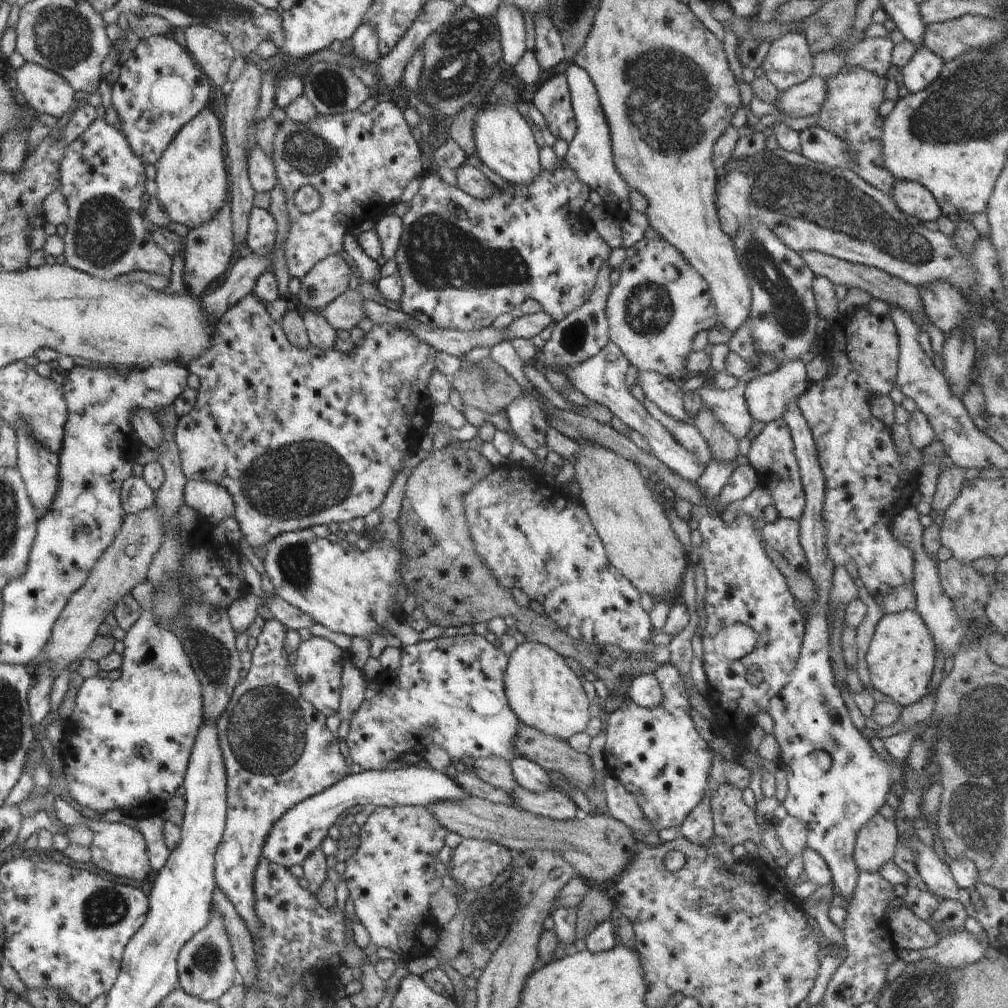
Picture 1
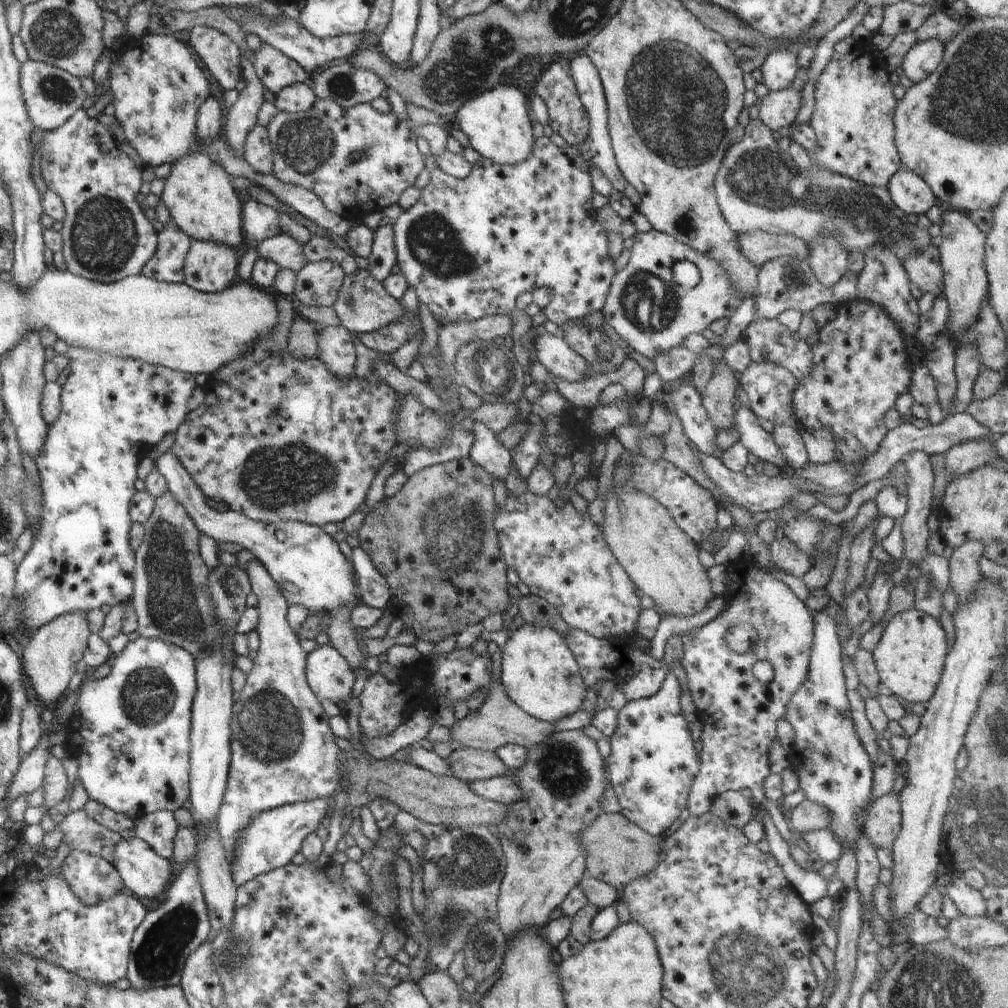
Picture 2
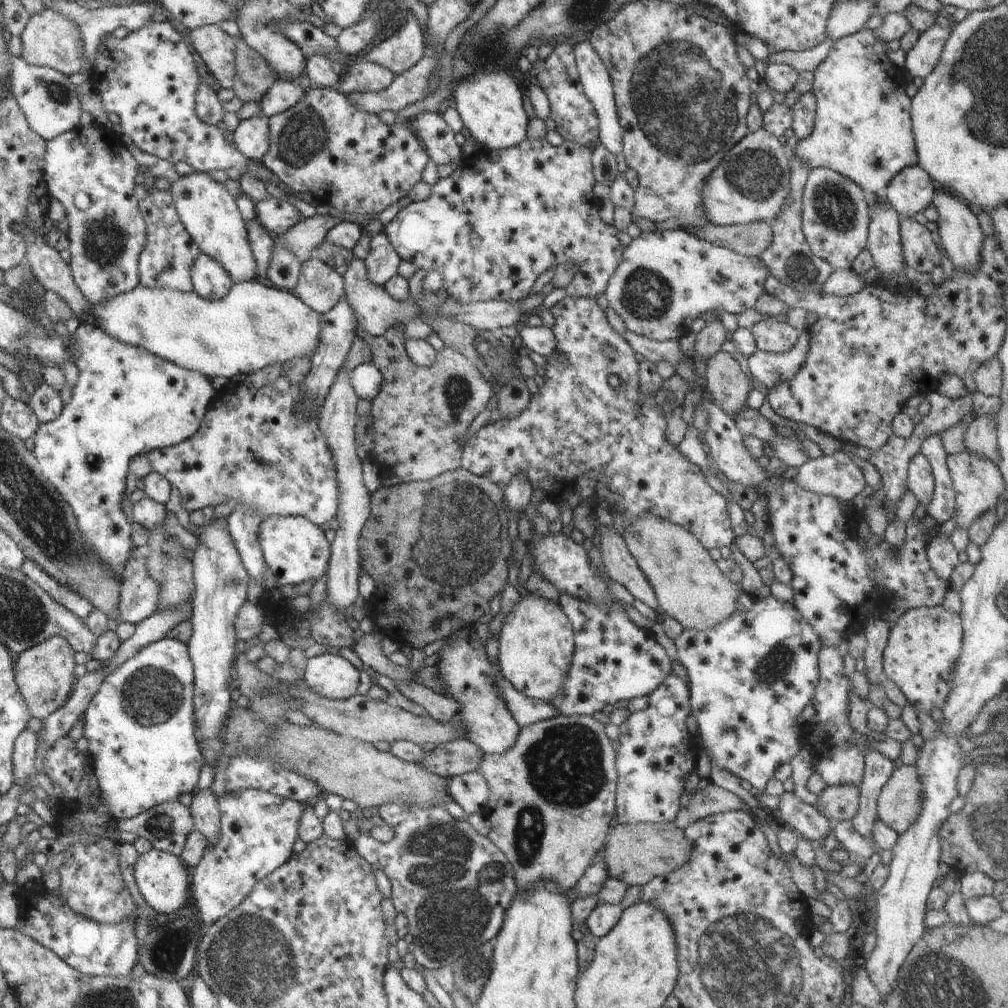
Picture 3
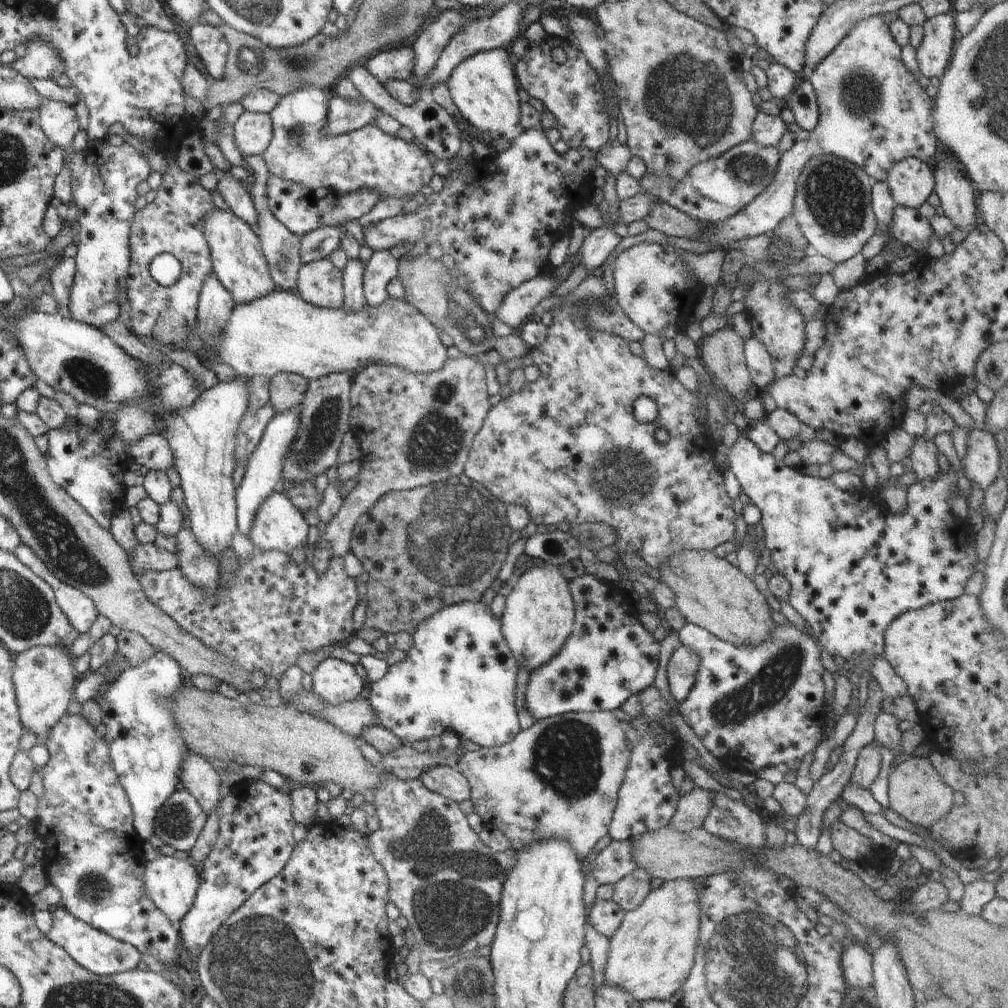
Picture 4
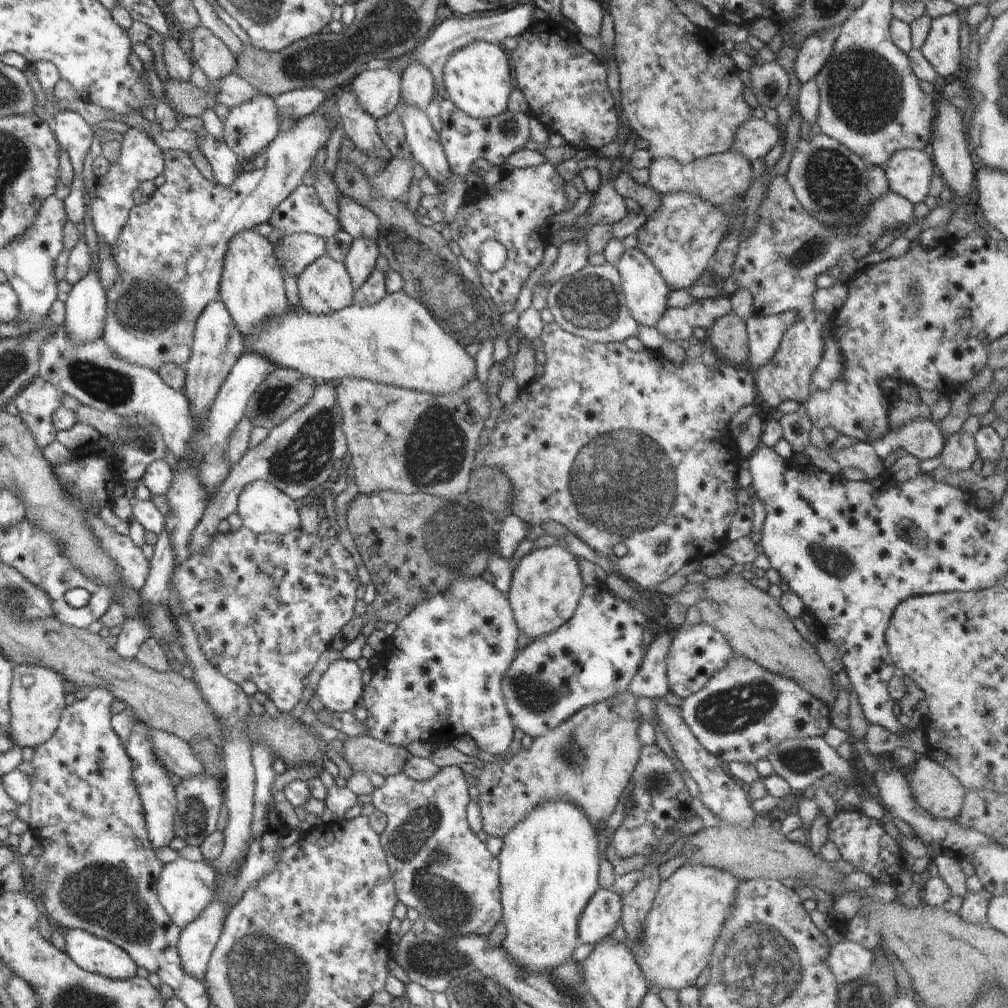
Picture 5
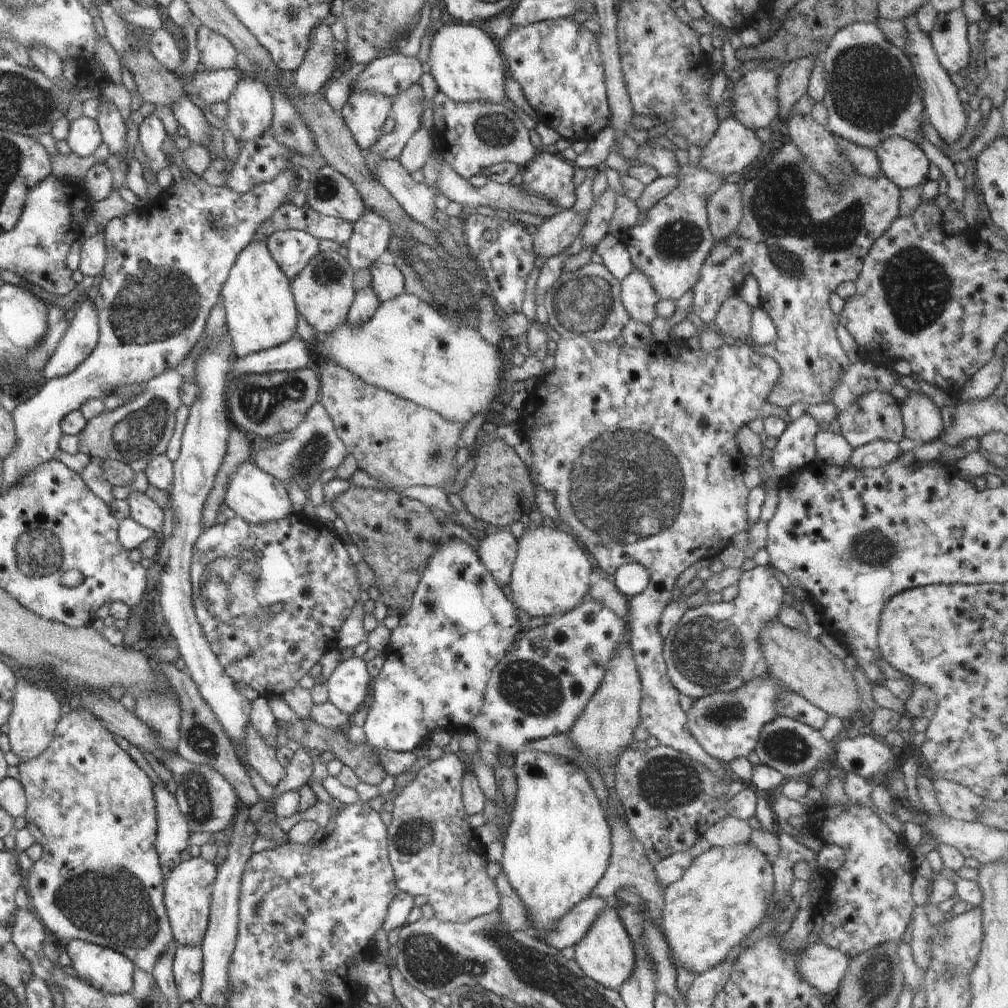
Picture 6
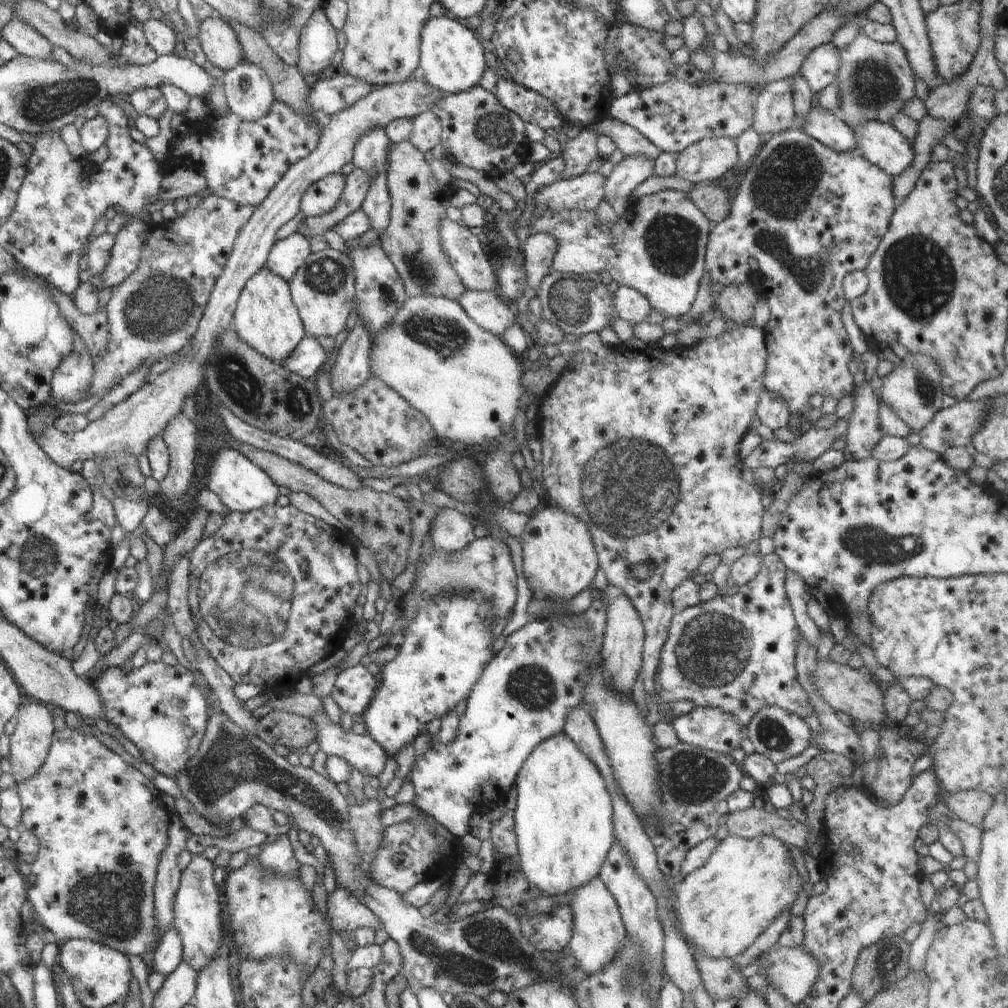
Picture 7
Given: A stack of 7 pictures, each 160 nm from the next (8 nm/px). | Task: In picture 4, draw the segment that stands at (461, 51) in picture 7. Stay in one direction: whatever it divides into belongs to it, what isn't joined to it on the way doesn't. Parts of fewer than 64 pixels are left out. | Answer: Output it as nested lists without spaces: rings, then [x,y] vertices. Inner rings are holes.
[[[496,48],[466,58],[454,68],[447,86],[460,115],[471,127],[512,141],[525,131],[520,126],[519,83],[509,54],[510,49]]]

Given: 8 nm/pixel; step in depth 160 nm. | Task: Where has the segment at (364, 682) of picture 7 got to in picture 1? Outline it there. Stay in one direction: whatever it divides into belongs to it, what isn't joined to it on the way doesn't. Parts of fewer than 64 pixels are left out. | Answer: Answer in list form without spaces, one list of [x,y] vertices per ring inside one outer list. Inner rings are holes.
[[[312,636],[296,648],[297,655],[292,664],[292,670],[296,674],[300,694],[302,698],[314,706],[325,718],[338,713],[340,705],[340,690],[342,689],[341,674],[344,670],[344,662],[349,658],[345,650],[341,650],[336,644]]]

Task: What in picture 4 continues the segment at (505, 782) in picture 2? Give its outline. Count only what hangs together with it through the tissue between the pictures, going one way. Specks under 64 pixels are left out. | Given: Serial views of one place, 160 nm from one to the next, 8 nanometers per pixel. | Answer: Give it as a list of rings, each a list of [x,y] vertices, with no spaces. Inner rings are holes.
[[[432,766],[419,778],[425,788],[456,803],[471,798],[470,782],[456,768]]]

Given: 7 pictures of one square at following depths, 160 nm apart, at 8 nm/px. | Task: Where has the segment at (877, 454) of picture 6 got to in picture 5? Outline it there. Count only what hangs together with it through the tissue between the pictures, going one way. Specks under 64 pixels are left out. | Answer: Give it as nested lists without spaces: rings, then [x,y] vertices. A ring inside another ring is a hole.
[[[856,442],[850,448],[832,451],[831,446],[826,450],[838,462],[841,468],[858,468],[866,474],[867,479],[875,479],[886,472],[883,460],[876,455],[870,443]]]

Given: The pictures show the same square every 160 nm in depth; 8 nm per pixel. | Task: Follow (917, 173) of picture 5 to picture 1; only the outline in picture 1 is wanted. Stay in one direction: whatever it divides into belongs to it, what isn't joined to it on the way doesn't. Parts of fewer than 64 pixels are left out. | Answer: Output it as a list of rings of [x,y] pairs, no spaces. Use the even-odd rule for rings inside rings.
[[[895,182],[892,188],[895,206],[905,215],[916,217],[925,222],[936,221],[943,215],[934,196],[918,182]]]

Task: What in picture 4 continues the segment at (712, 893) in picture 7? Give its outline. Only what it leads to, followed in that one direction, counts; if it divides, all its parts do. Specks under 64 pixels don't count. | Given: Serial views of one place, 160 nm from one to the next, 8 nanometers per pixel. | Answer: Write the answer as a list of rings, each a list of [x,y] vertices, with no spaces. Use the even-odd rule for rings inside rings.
[[[688,878],[664,882],[661,887],[652,890],[640,906],[624,912],[623,922],[609,939],[610,952],[602,972],[604,984],[624,988],[639,1003],[648,1002],[648,1000],[668,1001],[681,988],[684,980],[690,975],[694,965],[696,946],[698,946],[702,908],[700,908],[700,896],[698,896],[696,884],[694,879]]]

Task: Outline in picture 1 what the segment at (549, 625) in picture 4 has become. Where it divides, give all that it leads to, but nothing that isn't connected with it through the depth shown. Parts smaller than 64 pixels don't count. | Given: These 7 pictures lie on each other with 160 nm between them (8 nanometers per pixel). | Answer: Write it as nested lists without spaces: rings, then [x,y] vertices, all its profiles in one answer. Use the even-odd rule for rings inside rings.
[[[520,640],[516,650],[509,655],[504,689],[508,705],[518,720],[536,732],[567,743],[573,735],[585,732],[593,717],[592,706],[580,678],[566,665],[564,658],[540,642],[526,640]]]

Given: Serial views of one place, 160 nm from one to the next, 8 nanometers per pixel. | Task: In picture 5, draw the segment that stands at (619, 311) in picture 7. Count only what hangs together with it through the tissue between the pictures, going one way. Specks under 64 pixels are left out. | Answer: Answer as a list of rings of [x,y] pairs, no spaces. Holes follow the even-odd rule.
[[[637,247],[625,250],[620,262],[618,262],[618,266],[615,267],[621,276],[625,301],[627,302],[630,314],[640,325],[655,327],[660,317],[665,313],[665,310],[668,309],[668,294],[671,291],[666,281],[656,270],[652,262],[650,262],[650,259],[645,254],[642,254]]]

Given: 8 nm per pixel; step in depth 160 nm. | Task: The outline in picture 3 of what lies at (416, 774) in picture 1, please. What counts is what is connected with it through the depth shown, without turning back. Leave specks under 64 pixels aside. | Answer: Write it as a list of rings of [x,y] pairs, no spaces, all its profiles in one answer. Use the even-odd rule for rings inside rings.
[[[248,787],[238,792],[224,793],[217,797],[220,809],[220,832],[215,843],[207,845],[201,861],[190,876],[192,890],[189,894],[189,906],[197,911],[198,918],[204,928],[214,921],[230,914],[246,898],[252,887],[277,868],[280,868],[293,855],[292,847],[298,838],[299,818],[306,805],[268,792],[265,788]]]

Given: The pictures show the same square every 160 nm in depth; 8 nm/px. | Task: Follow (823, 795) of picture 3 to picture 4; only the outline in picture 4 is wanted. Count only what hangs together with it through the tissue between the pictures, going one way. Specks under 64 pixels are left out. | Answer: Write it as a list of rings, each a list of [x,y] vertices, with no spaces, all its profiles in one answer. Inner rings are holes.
[[[876,740],[867,744],[862,748],[850,782],[864,788],[864,790],[871,790],[873,783],[877,780],[880,771],[880,744]]]

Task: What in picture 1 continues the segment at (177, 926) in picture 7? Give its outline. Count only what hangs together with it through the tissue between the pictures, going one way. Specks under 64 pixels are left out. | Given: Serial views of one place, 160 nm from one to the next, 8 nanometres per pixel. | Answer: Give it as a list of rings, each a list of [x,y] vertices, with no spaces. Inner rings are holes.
[[[94,821],[90,824],[92,830],[92,845],[89,847],[92,862],[106,872],[118,877],[126,877],[132,880],[144,880],[153,873],[146,854],[144,836],[136,827],[128,827],[123,823]]]

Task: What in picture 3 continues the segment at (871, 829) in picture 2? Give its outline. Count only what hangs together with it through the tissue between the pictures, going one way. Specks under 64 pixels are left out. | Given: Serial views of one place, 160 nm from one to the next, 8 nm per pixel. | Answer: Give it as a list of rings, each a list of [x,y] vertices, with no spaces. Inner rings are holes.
[[[898,763],[877,798],[877,814],[898,834],[918,819],[923,804],[923,782],[917,766]]]

